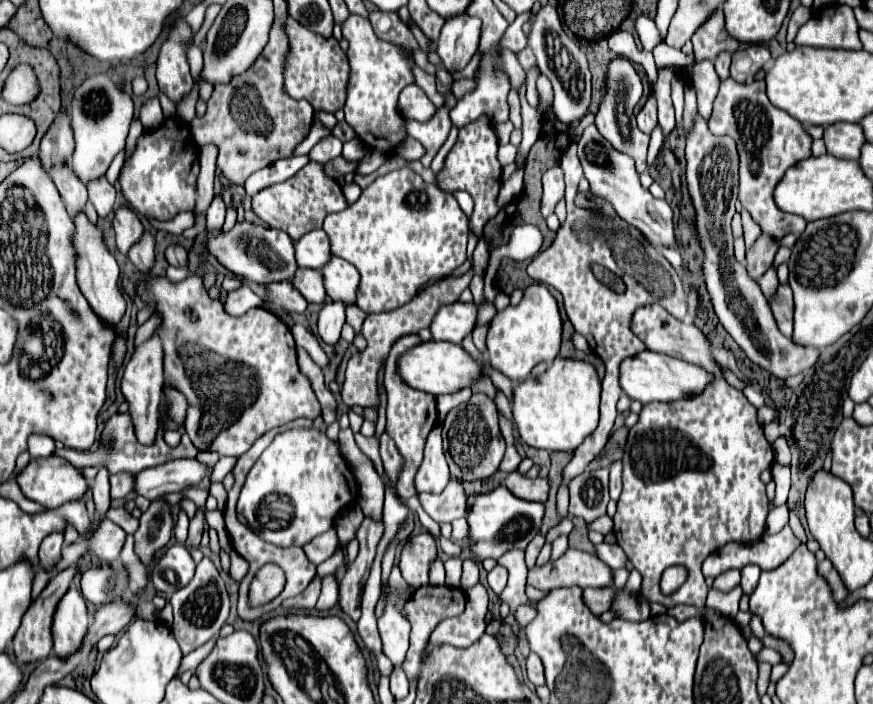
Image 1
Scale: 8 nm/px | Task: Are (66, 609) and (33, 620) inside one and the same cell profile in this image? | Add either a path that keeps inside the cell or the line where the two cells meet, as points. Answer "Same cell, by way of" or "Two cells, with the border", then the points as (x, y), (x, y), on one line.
Two cells, with the border (52, 653), (53, 639), (51, 630), (53, 614), (62, 595), (74, 583)

